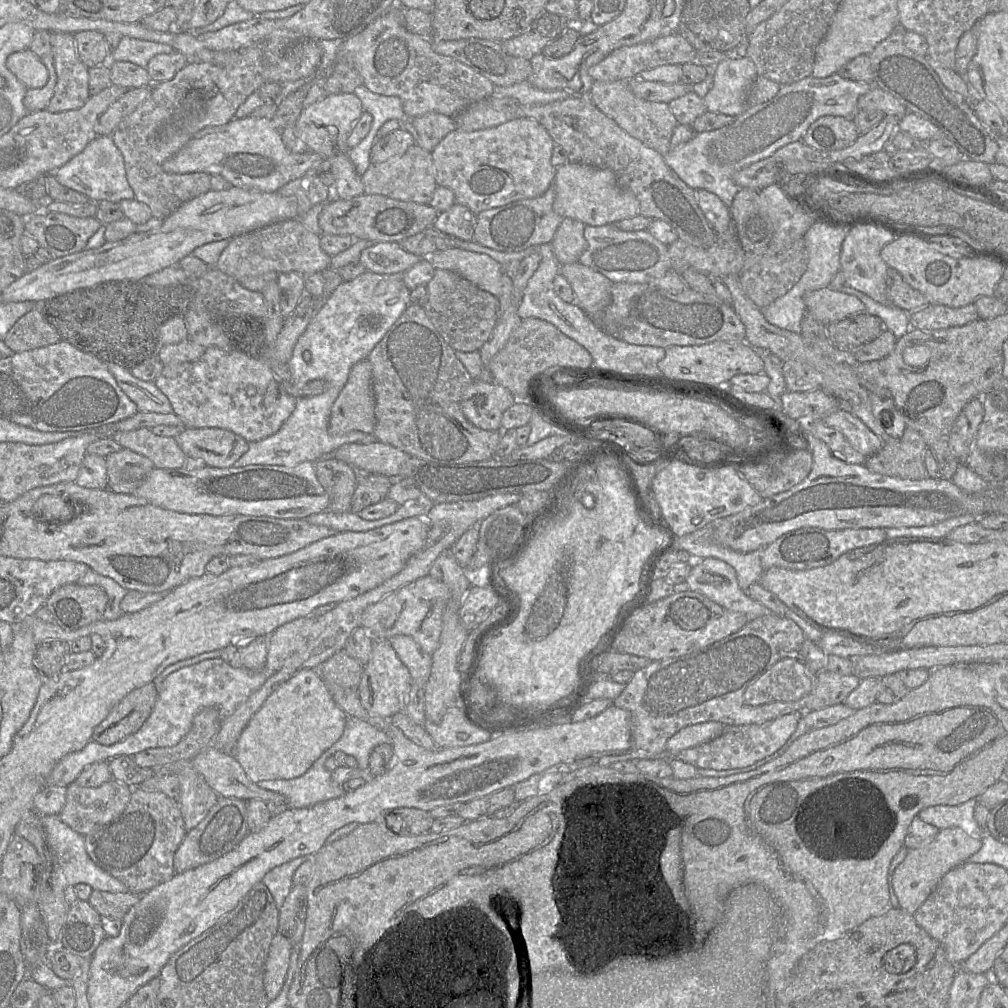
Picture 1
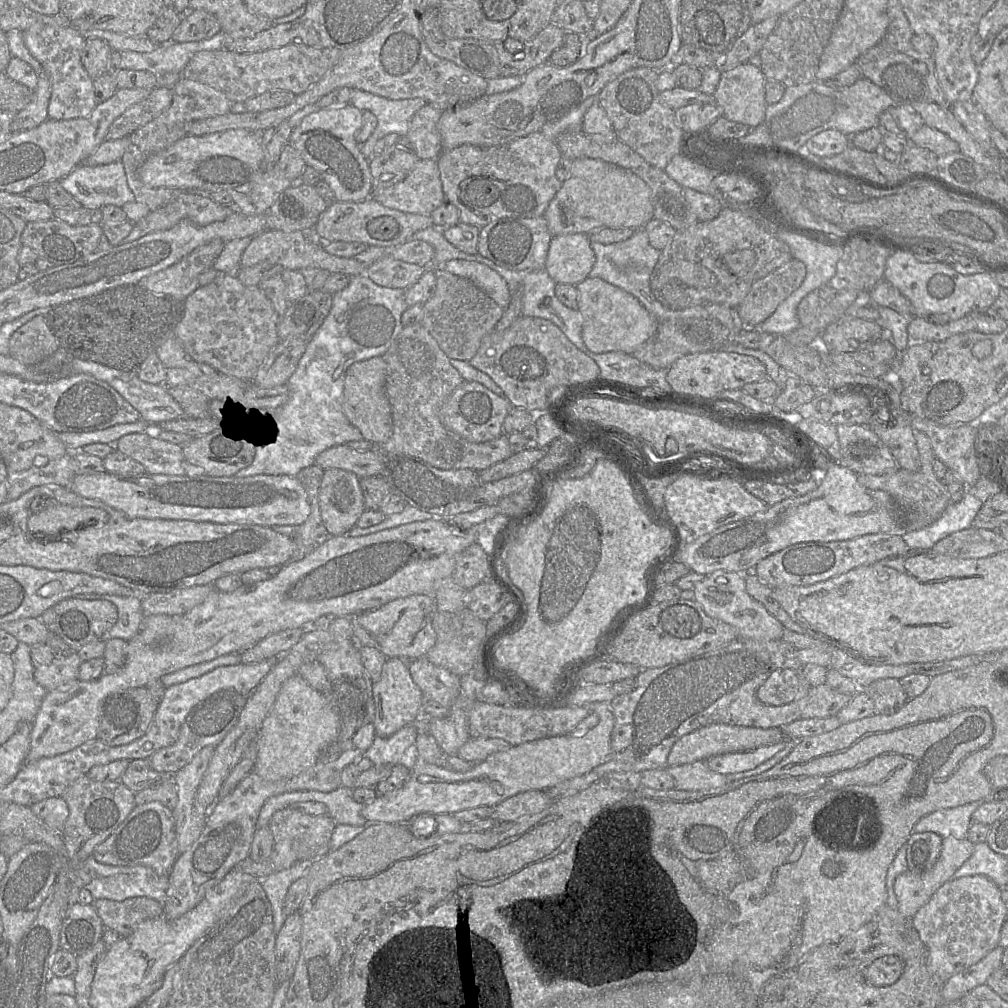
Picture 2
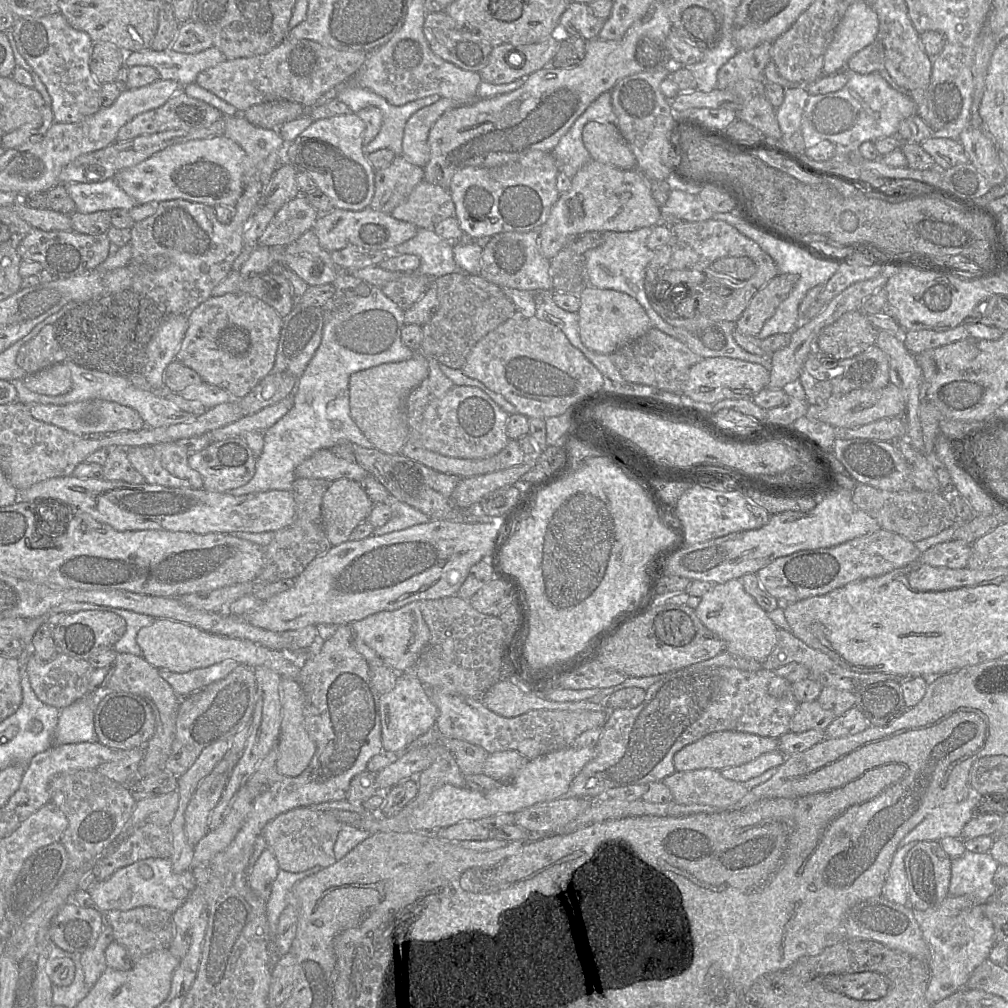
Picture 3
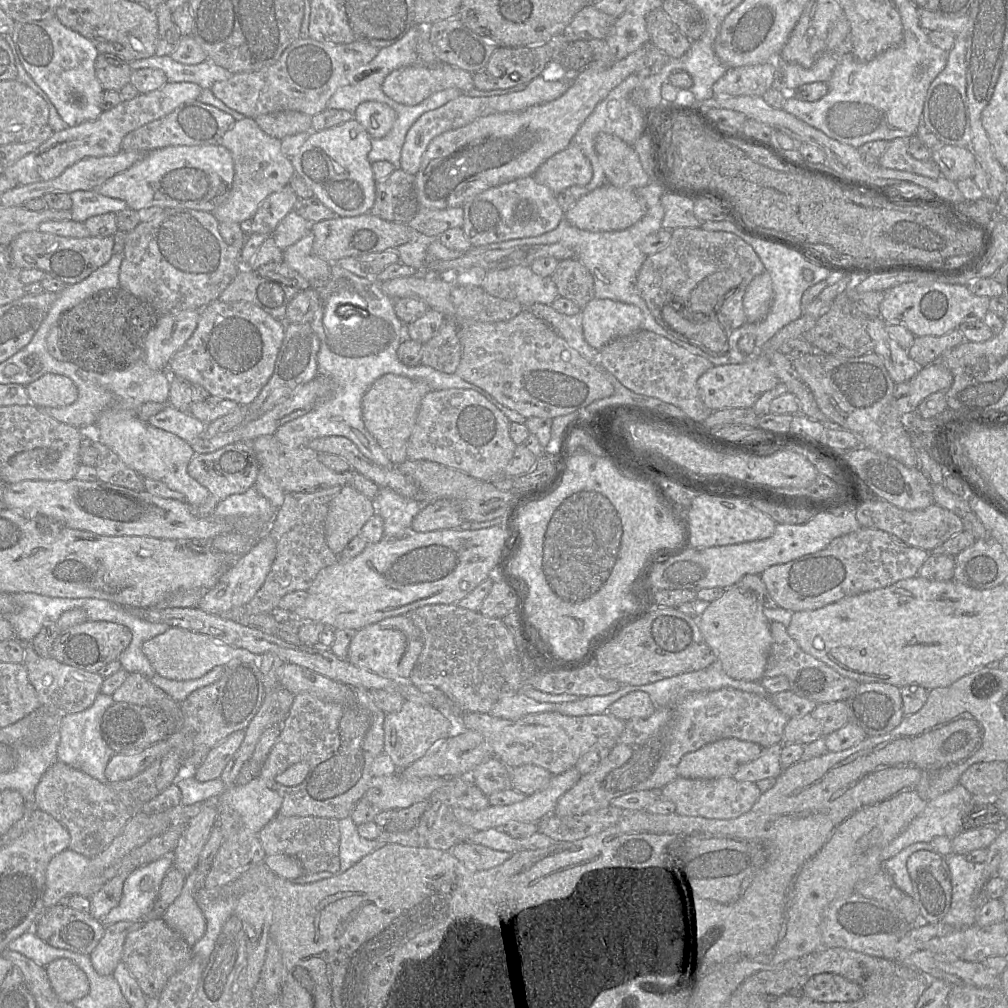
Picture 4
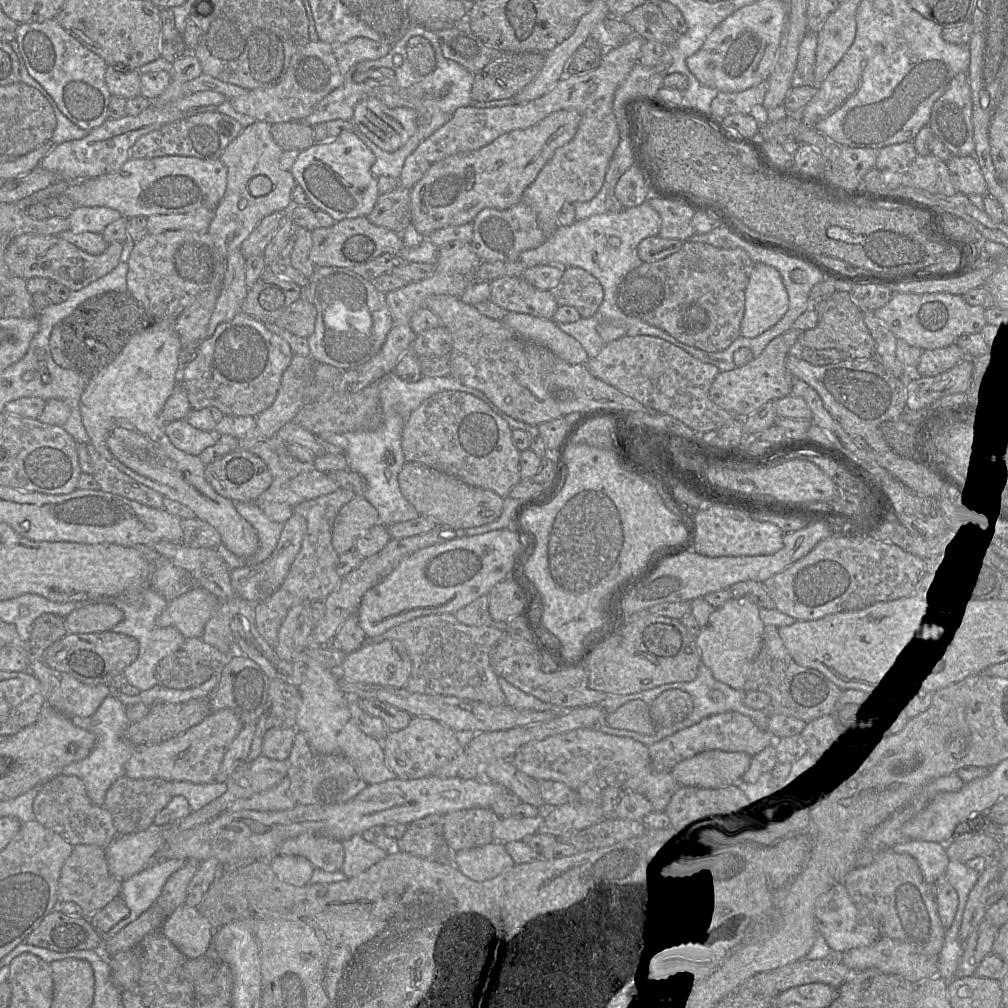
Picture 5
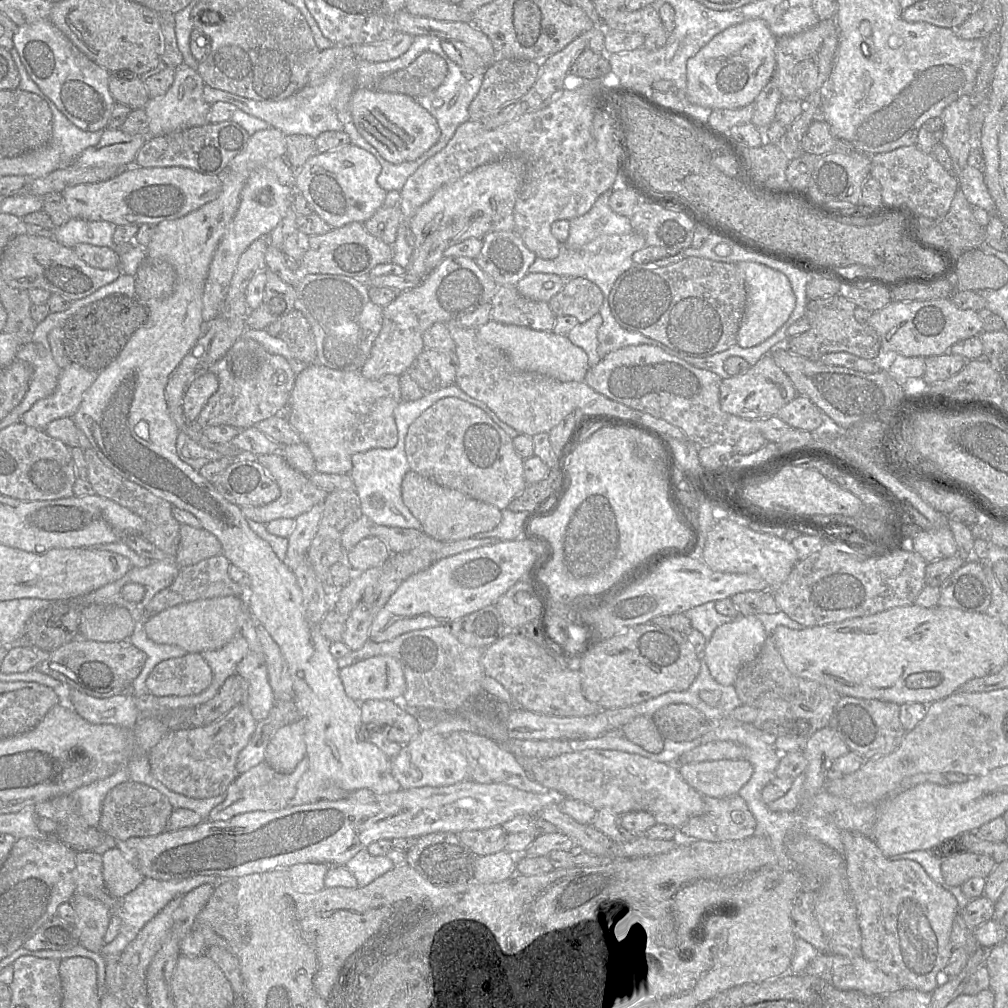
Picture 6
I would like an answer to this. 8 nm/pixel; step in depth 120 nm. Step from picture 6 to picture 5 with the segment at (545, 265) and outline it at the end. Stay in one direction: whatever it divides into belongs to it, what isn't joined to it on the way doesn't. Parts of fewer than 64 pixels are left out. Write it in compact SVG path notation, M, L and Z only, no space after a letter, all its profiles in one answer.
M649 193L646 200L635 207L622 208L618 212L595 214L580 221L575 221L570 226L559 226L555 233L546 239L540 246L522 252L519 259L527 267L536 265L558 265L560 267L580 267L592 274L601 284L604 295L600 305L605 303L606 297L616 300L616 289L620 280L632 269L642 262L638 255L637 247L640 241L646 237L656 236L661 227L661 218L658 212L647 200L654 198Z

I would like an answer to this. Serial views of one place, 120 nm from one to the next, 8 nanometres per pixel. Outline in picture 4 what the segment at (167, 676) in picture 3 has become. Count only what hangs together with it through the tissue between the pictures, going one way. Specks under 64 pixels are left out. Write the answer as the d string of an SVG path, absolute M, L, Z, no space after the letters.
M218 666L202 677L191 680L175 680L161 676L160 674L155 674L151 680L176 702L182 703L192 692L219 680L225 669L226 666Z

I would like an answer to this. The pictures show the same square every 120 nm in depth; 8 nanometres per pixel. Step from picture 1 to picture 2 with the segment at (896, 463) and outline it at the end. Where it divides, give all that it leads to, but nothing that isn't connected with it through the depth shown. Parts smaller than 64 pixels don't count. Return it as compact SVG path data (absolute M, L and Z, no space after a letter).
M914 431L920 467L916 472L898 468L891 473L881 475L858 474L858 482L870 490L882 490L888 493L896 507L897 515L906 531L923 529L935 522L950 503L946 487L935 476L933 461L935 459L929 438L920 431Z

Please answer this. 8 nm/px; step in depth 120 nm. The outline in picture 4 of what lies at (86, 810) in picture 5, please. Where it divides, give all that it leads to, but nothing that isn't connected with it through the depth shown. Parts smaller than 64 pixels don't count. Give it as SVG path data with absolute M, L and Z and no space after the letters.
M55 762L43 775L35 789L34 807L50 814L63 824L70 834L69 848L88 858L102 853L122 832L132 817L132 812L120 801L110 784L104 784L88 774L62 762Z

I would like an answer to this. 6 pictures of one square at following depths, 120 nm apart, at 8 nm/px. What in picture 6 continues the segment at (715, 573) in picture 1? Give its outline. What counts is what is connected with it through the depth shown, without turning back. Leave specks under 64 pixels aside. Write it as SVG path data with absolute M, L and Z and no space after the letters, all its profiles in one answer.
M739 614L732 622L717 627L710 640L706 642L702 654L711 676L721 685L733 685L740 669L759 654L766 637L767 632L763 624L755 615Z

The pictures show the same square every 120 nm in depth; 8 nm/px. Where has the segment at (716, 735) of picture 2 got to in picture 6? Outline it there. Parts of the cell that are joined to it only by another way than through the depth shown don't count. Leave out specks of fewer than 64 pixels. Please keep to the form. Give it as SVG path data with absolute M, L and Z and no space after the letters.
M745 759L703 761L678 765L678 769L683 780L703 798L735 795L753 774L753 766Z

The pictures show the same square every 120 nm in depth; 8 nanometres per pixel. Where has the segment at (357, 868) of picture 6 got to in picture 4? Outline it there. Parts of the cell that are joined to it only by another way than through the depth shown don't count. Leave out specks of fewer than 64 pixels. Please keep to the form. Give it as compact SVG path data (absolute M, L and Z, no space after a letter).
M350 817L338 820L340 830L338 873L345 872L363 857L378 848L378 841L368 840L359 835L357 826Z

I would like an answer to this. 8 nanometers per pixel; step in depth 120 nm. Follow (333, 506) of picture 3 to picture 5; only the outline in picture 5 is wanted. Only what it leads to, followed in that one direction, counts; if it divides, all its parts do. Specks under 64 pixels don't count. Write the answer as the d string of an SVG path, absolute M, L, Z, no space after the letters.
M364 496L355 497L345 504L336 516L332 528L332 545L341 555L354 549L356 540L379 523L379 514Z

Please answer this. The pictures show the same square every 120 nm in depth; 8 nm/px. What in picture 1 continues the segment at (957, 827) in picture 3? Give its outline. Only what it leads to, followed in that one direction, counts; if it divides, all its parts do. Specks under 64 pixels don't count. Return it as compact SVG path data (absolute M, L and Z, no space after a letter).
M972 798L957 806L931 806L921 810L917 817L939 830L958 827L968 835L981 839L986 832L980 828L974 818L977 803L977 798Z

